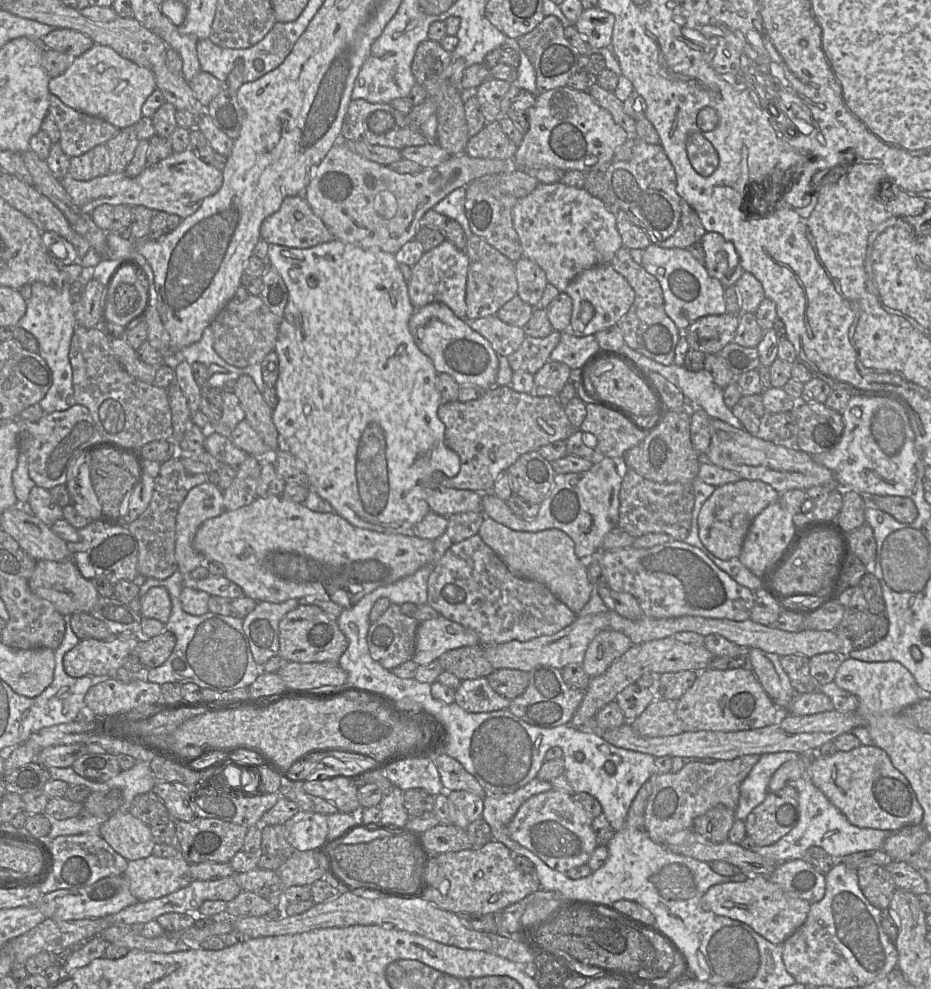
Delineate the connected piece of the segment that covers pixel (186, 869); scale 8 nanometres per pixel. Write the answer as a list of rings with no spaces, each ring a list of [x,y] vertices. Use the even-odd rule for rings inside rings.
[[[151,854],[128,861],[123,876],[134,897],[138,901],[148,901],[166,896],[193,881],[190,866],[181,854],[169,858]]]

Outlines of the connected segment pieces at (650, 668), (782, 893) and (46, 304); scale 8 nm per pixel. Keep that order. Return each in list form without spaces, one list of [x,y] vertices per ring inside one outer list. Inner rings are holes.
[[[674,637],[655,639],[641,644],[632,644],[630,648],[614,661],[601,675],[592,677],[584,692],[583,700],[573,715],[570,725],[575,728],[591,728],[595,726],[595,716],[605,705],[613,700],[627,686],[634,684],[644,674],[661,675],[668,672],[693,670],[701,672],[708,668],[714,655],[703,646],[694,646],[676,640]]]
[[[752,875],[742,882],[711,886],[701,898],[701,906],[717,915],[741,921],[771,943],[782,945],[805,922],[811,903],[789,894],[768,876]]]
[[[77,263],[71,265],[58,265],[63,277],[64,284],[60,288],[45,285],[40,282],[30,284],[32,289],[32,296],[27,300],[26,312],[19,320],[18,326],[31,333],[38,341],[40,356],[46,361],[52,372],[52,385],[46,393],[45,397],[38,403],[45,413],[52,413],[56,411],[64,411],[76,404],[74,398],[74,390],[72,385],[72,366],[69,361],[69,351],[71,339],[77,325],[77,320],[73,312],[73,303],[70,294],[70,287],[77,279],[85,279],[87,283],[87,272]]]

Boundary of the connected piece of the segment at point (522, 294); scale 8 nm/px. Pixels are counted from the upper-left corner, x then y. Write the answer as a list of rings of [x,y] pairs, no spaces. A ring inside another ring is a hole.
[[[527,258],[515,262],[517,294],[527,304],[539,307],[539,301],[548,283],[544,270]]]

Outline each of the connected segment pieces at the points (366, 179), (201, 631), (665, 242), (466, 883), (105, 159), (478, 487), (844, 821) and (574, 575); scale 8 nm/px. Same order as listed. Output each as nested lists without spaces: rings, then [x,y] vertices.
[[[340,140],[317,166],[302,195],[336,239],[363,249],[395,254],[416,237],[423,215],[452,191],[484,175],[511,170],[516,170],[511,168],[511,159],[475,158],[463,153],[416,174],[399,174],[388,165],[351,151]]]
[[[177,570],[170,577],[158,580],[147,578],[139,588],[139,597],[156,586],[167,589],[172,610],[166,629],[176,636],[176,645],[170,657],[160,666],[149,669],[141,677],[162,685],[167,682],[185,684],[193,682],[200,688],[226,692],[249,687],[261,673],[254,661],[248,639],[243,629],[243,619],[216,614],[208,611],[200,616],[186,613],[181,606],[180,593],[186,575]]]
[[[638,137],[635,139],[630,160],[611,162],[605,168],[608,193],[611,193],[633,224],[639,227],[650,239],[651,244],[663,248],[688,248],[701,241],[706,233],[697,213],[677,193],[675,169],[661,144],[649,144]]]
[[[491,840],[478,849],[471,848],[429,855],[423,872],[422,884],[416,895],[422,896],[440,909],[457,915],[486,915],[500,912],[540,890],[537,876],[521,872],[514,863],[514,855],[516,854],[513,854],[506,845],[495,840]]]
[[[100,144],[70,159],[68,174],[79,181],[89,181],[109,174],[110,155],[106,144]]]
[[[494,385],[478,399],[461,402],[458,399],[442,402],[438,408],[438,417],[445,425],[445,444],[456,452],[460,459],[460,469],[456,476],[449,478],[441,471],[435,471],[431,477],[437,484],[479,493],[491,492],[495,481],[523,454],[537,451],[541,446],[571,436],[576,428],[570,423],[565,411],[556,397],[537,396],[534,393],[520,393],[511,386]]]
[[[805,771],[794,784],[798,792],[799,822],[784,837],[770,846],[757,846],[755,852],[778,863],[803,859],[811,847],[820,847],[835,859],[842,859],[853,853],[882,849],[885,840],[894,831],[861,828],[850,823],[846,816],[835,807],[812,782]]]
[[[484,515],[478,535],[514,576],[543,584],[575,614],[590,600],[596,587],[589,581],[587,567],[575,554],[574,542],[565,532],[556,528],[539,532],[515,531]]]

